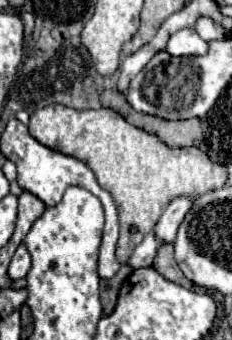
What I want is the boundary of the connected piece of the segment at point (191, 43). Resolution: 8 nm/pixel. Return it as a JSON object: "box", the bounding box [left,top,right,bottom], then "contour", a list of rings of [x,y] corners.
{"box":[167,27,207,57],"contour":[[[187,27],[187,29],[179,29],[177,33],[171,35],[171,39],[167,43],[167,53],[169,55],[179,55],[179,57],[205,55],[207,53],[207,43],[197,35],[195,29]]]}

